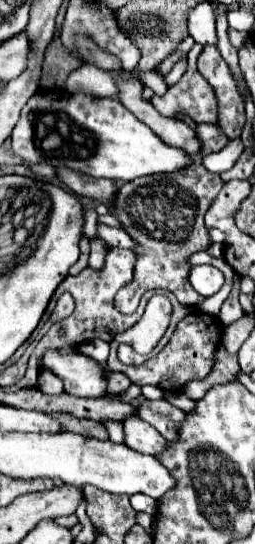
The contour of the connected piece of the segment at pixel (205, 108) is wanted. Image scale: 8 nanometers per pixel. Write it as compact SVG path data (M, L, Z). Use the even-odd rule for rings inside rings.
M195 43L187 55L187 71L181 81L167 89L163 97L153 95L151 105L165 117L177 117L177 113L189 115L197 123L217 123L219 113L213 103L213 89L205 87L203 75L197 69L199 45Z

